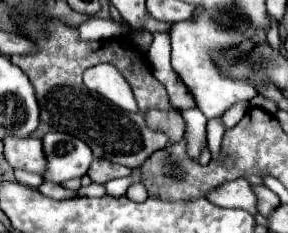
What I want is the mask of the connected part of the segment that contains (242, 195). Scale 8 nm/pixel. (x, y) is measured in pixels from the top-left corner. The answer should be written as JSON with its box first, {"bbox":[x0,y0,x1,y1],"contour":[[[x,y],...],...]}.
{"bbox":[207,178,255,214],"contour":[[[237,178],[237,180],[229,180],[217,188],[213,188],[207,198],[217,204],[217,206],[227,206],[227,208],[241,208],[247,210],[251,214],[255,214],[255,196],[251,192],[251,186],[245,178]]]}

